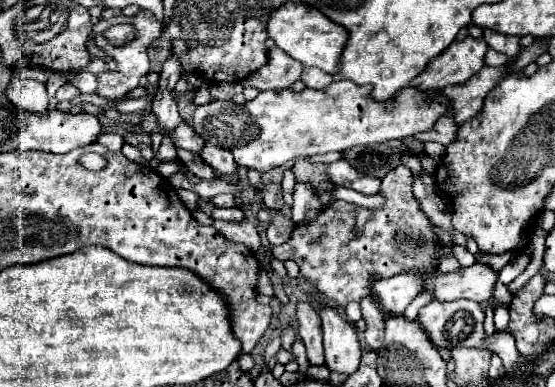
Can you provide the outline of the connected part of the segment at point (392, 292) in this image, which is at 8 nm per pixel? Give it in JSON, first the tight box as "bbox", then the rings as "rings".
{"bbox":[360,271,426,349],"rings":[[[418,271],[400,273],[392,279],[380,279],[372,285],[372,293],[360,301],[362,319],[366,321],[364,339],[370,349],[380,349],[384,341],[384,325],[388,315],[402,315],[410,301],[424,289],[426,277]]]}

